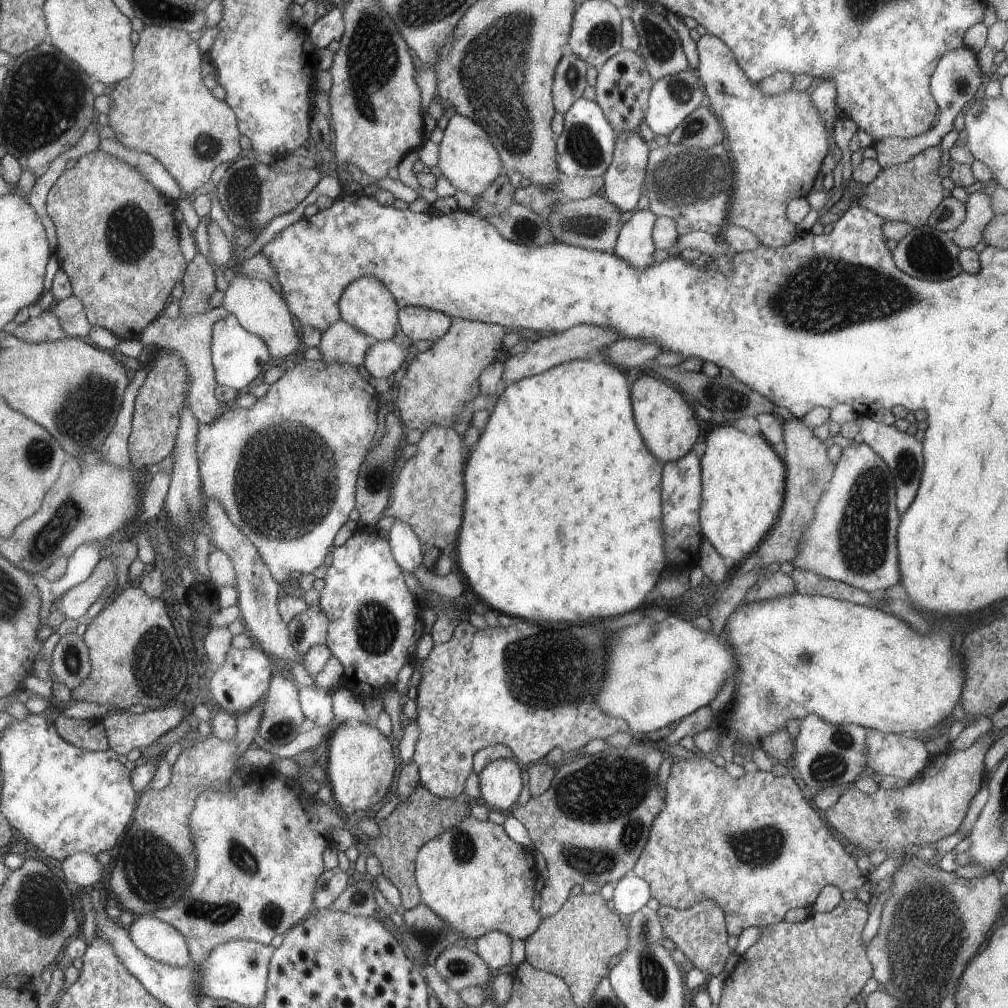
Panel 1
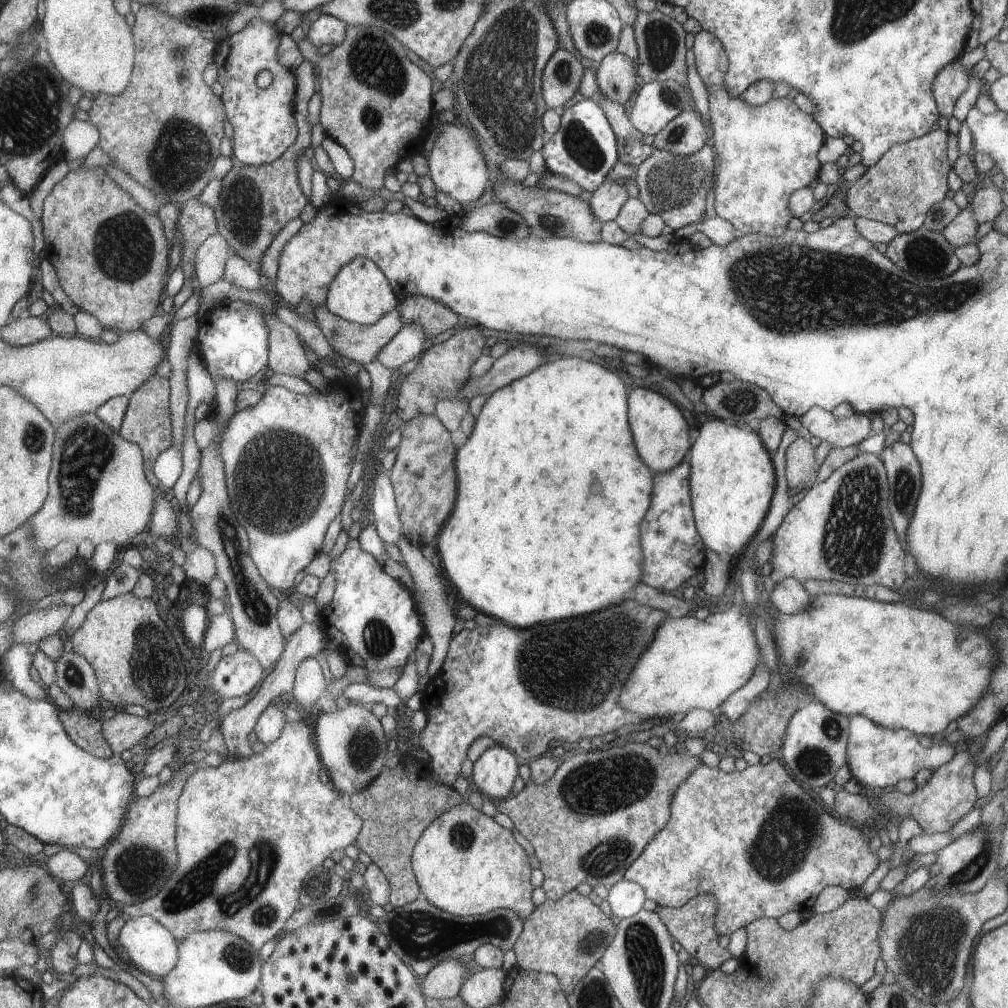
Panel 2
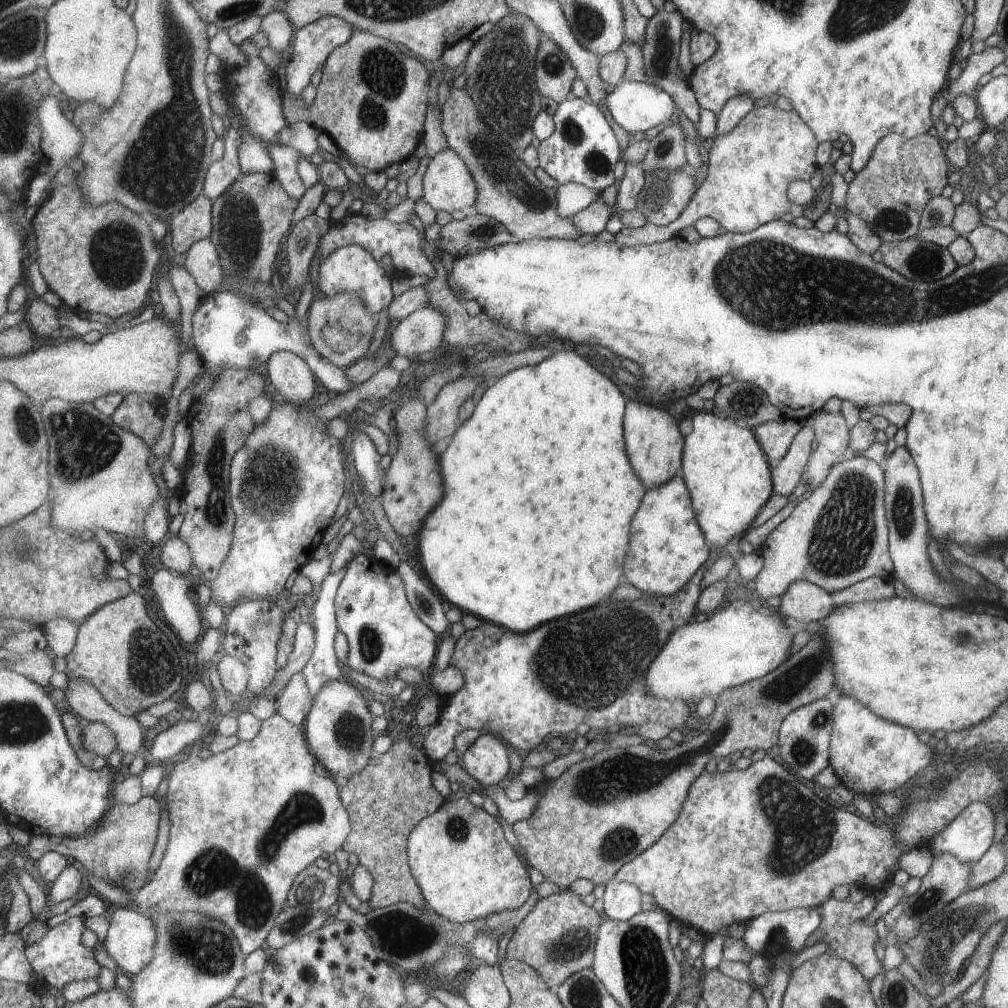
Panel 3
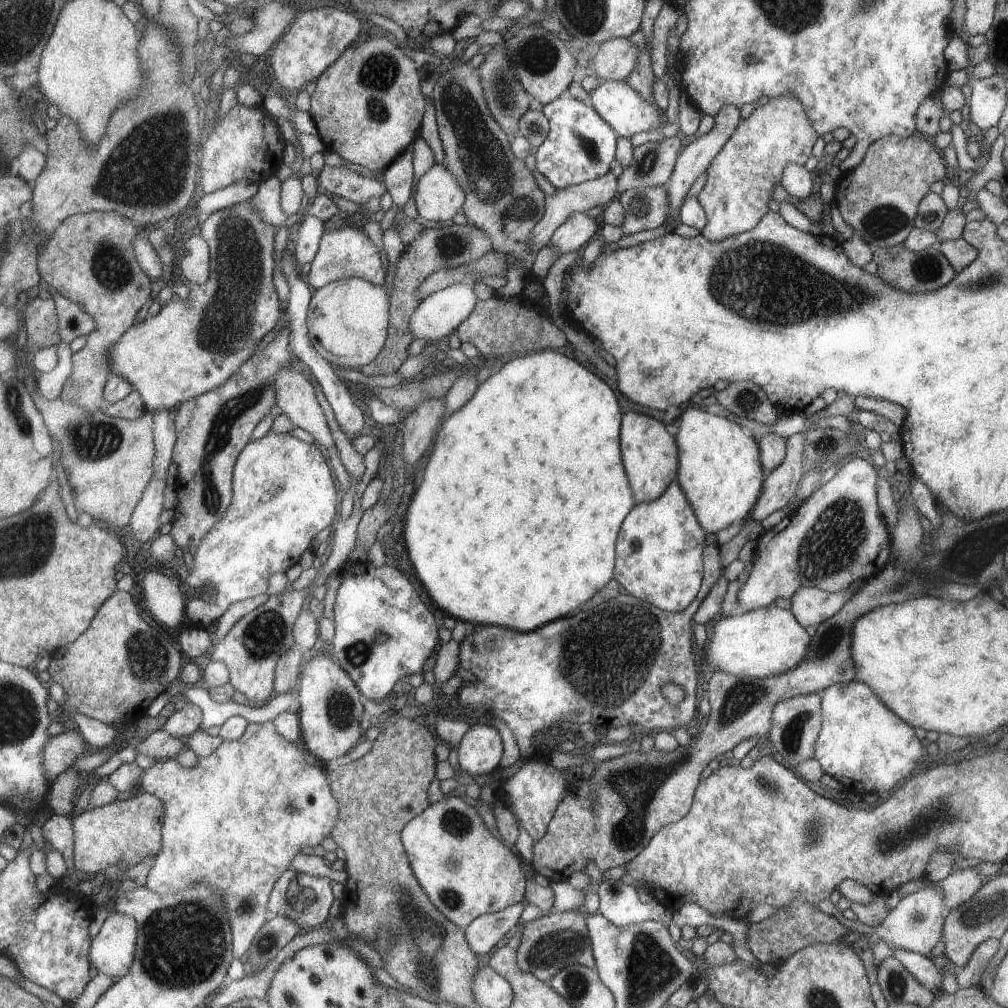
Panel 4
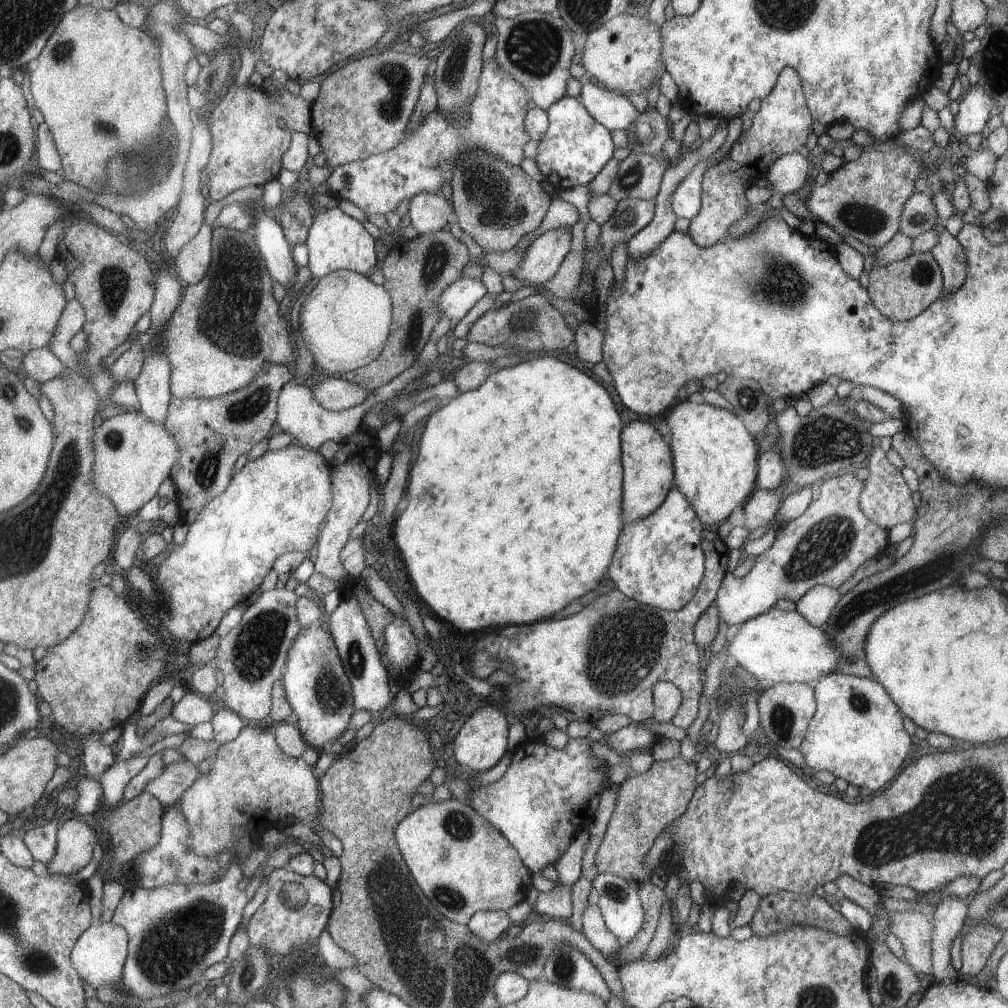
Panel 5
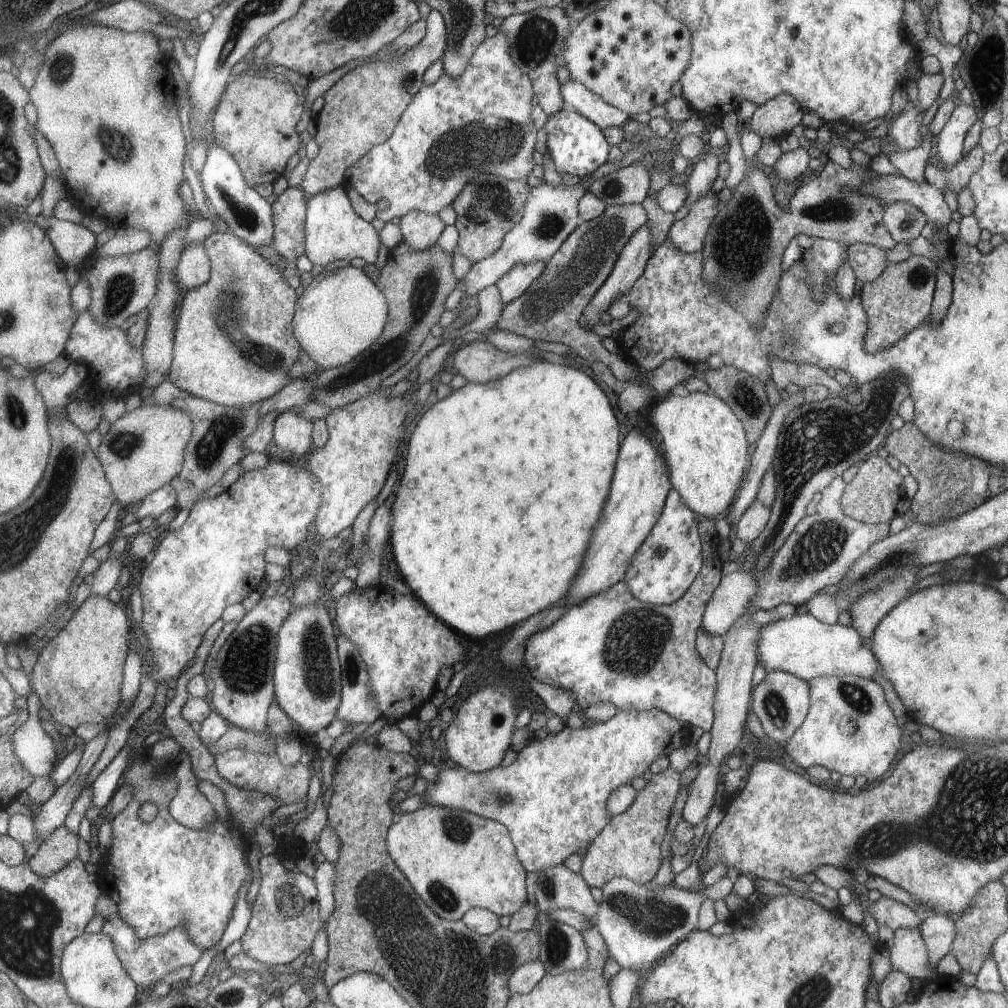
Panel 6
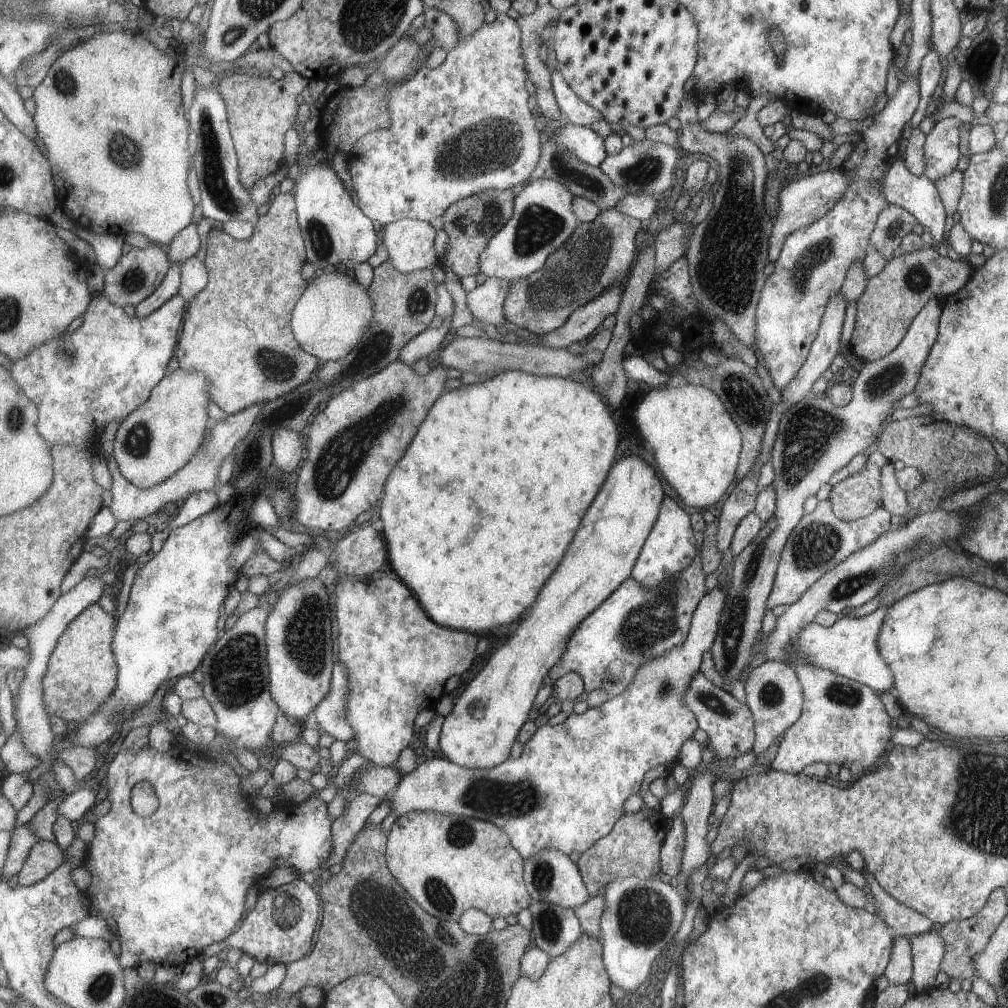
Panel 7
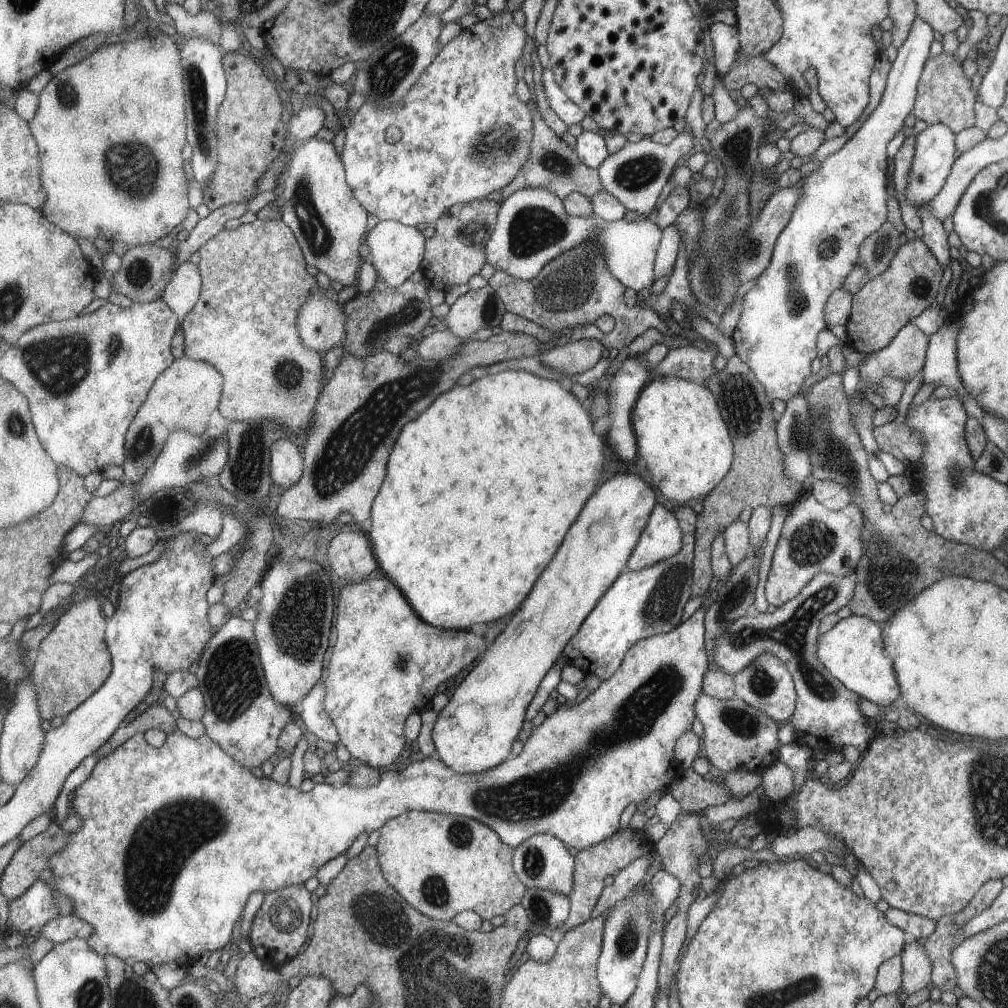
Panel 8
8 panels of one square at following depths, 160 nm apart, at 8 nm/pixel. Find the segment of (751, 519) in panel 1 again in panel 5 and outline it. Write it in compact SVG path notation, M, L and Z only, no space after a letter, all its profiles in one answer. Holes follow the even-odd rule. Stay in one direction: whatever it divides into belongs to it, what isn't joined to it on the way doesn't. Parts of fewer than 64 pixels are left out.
M679 401L667 414L674 458L675 489L682 492L703 526L725 520L755 484L755 442L737 416L711 404Z

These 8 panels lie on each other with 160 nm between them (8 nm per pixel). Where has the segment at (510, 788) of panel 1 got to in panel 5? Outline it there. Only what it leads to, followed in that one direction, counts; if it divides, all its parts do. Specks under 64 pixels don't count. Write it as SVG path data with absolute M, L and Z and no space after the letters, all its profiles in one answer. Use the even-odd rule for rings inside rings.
M483 705L473 711L459 728L453 739L453 756L461 766L467 766L475 773L485 772L492 768L501 756L505 754L505 740L507 740L507 720L499 708L492 705Z

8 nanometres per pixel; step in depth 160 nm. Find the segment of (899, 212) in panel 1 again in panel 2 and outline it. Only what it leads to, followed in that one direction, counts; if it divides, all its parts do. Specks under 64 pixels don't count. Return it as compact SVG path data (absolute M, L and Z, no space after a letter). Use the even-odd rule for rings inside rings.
M941 129L922 137L897 143L851 183L845 196L849 213L870 221L879 221L893 227L897 234L908 233L923 226L929 210L945 198L945 174L949 172L945 156L947 134Z

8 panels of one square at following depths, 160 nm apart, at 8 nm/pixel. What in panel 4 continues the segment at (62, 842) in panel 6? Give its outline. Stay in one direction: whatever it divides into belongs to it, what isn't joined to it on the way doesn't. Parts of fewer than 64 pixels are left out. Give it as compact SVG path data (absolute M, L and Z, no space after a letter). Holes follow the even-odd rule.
M133 794L127 800L121 800L95 807L73 817L75 844L73 844L73 866L77 871L100 874L110 866L125 862L137 866L143 858L162 850L165 804L155 794ZM127 854L135 854L135 858Z

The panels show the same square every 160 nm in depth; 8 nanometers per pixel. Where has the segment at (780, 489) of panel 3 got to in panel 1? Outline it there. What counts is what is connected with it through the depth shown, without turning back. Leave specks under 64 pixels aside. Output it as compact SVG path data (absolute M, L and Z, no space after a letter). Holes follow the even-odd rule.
M791 418L791 420L782 422L782 432L782 442L785 444L785 454L783 454L783 464L786 470L785 500L783 500L783 507L779 510L779 518L775 520L775 525L759 544L759 550L755 550L757 564L751 574L761 575L761 572L771 563L787 563L791 561L791 558L795 558L797 540L813 516L815 502L826 490L834 474L833 462L827 458L827 450L823 442L813 436L812 428L805 426L801 419Z

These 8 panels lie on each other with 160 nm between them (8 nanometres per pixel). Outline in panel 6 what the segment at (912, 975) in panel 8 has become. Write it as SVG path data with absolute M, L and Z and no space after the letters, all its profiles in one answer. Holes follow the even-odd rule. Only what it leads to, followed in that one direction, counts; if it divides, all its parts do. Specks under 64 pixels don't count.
M933 913L924 916L918 929L926 946L928 964L935 967L937 961L951 951L955 936L955 918L947 913Z

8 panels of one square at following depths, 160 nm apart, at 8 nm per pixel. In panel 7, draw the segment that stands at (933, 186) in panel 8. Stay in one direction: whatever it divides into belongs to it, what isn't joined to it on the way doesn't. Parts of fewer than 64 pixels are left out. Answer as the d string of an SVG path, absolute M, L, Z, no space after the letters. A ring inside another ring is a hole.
M945 117L925 136L923 142L923 172L921 176L935 184L956 169L959 160L959 124L954 117Z

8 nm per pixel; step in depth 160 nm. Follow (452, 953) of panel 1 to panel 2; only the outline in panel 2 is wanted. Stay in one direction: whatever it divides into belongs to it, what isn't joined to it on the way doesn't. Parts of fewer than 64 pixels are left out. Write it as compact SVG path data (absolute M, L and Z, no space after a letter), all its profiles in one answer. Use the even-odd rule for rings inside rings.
M443 959L423 977L422 993L435 1000L453 998L465 978L466 959Z

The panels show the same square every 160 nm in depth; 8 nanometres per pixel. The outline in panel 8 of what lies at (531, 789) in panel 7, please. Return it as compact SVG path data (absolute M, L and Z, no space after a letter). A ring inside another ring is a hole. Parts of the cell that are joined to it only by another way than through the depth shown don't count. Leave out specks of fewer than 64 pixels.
M701 606L685 622L675 626L674 630L669 630L667 634L655 634L649 638L643 638L635 642L627 650L625 657L618 670L611 674L607 680L601 680L601 684L596 690L587 695L585 700L572 707L558 706L553 715L547 715L543 722L535 725L527 740L522 744L521 753L514 758L507 758L498 766L485 770L477 774L457 774L457 772L447 768L441 760L431 760L425 758L409 764L401 772L395 772L395 769L380 772L379 780L369 786L369 788L355 788L349 784L343 784L338 788L325 783L315 783L315 786L309 792L300 792L299 788L287 786L287 784L278 784L272 782L269 778L255 778L246 767L241 763L234 762L225 751L222 750L213 740L206 735L199 738L191 738L177 730L169 736L165 746L153 748L147 744L143 732L137 732L131 740L121 744L117 750L113 750L109 756L100 758L97 767L93 770L89 780L83 782L73 796L71 802L72 812L81 816L83 826L77 832L69 834L67 846L63 846L61 852L53 854L49 860L47 869L53 870L54 890L61 897L68 897L73 906L73 915L89 922L95 932L89 936L87 942L89 946L101 954L101 956L117 956L125 960L127 964L133 966L137 962L145 963L149 968L159 966L160 964L169 964L176 962L183 956L189 956L193 962L198 960L201 952L212 952L214 950L226 950L229 948L229 939L233 934L233 926L239 920L239 910L243 910L245 900L256 891L261 890L264 894L267 892L283 889L289 886L303 885L304 882L313 877L319 868L322 868L328 861L343 854L353 843L354 839L361 832L368 834L378 830L383 822L389 818L394 818L397 814L406 811L430 811L447 815L460 815L471 818L490 827L498 834L506 846L515 848L533 834L549 834L561 840L567 846L573 847L578 851L587 849L589 846L595 846L603 840L613 836L618 830L619 814L627 804L641 804L645 802L649 794L655 791L667 792L669 784L675 780L680 773L678 769L679 762L673 756L673 746L675 740L691 728L695 720L694 703L702 692L703 674L708 669L707 656L705 655L705 607Z

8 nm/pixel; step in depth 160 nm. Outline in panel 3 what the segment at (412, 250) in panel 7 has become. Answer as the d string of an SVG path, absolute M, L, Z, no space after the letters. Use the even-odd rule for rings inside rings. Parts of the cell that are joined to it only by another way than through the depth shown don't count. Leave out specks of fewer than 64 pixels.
M449 147L439 150L428 160L422 178L422 196L429 206L436 211L469 211L476 201L476 184L463 159Z

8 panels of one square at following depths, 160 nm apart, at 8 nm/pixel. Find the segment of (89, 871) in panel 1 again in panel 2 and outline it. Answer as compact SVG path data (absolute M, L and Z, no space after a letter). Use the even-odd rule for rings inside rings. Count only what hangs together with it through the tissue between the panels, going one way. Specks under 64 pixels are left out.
M63 849L47 858L47 870L59 882L77 883L89 872L89 864L71 849Z

